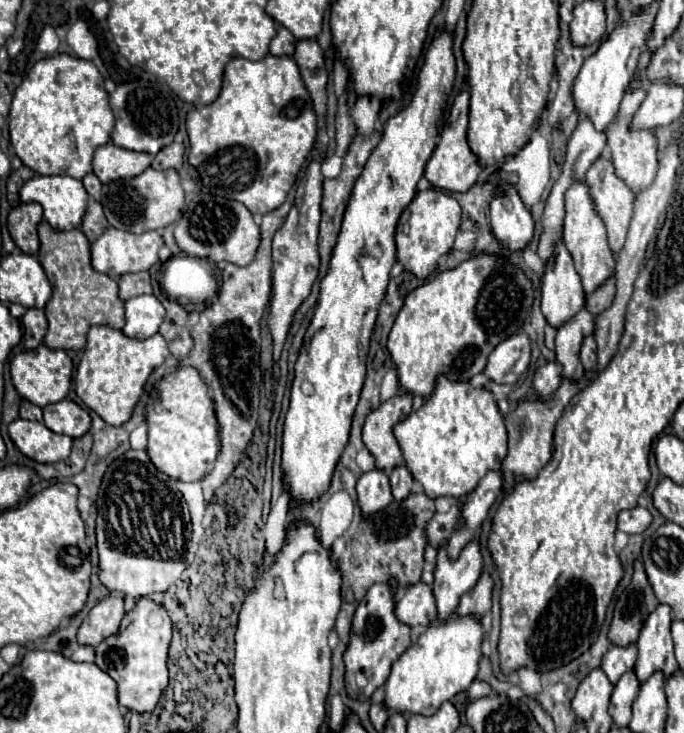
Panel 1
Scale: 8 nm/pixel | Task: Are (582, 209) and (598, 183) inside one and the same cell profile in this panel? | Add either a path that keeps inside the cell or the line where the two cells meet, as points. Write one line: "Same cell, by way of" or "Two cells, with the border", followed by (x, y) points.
Two cells, with the border (584, 181), (587, 183), (588, 191), (591, 191), (592, 203), (595, 203), (596, 211), (599, 212), (600, 219), (603, 219), (604, 227)

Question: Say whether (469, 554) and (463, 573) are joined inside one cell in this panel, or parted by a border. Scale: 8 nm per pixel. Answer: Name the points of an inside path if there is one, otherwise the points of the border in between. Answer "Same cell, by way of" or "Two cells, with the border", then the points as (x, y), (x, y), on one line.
Same cell, by way of (471, 567)

